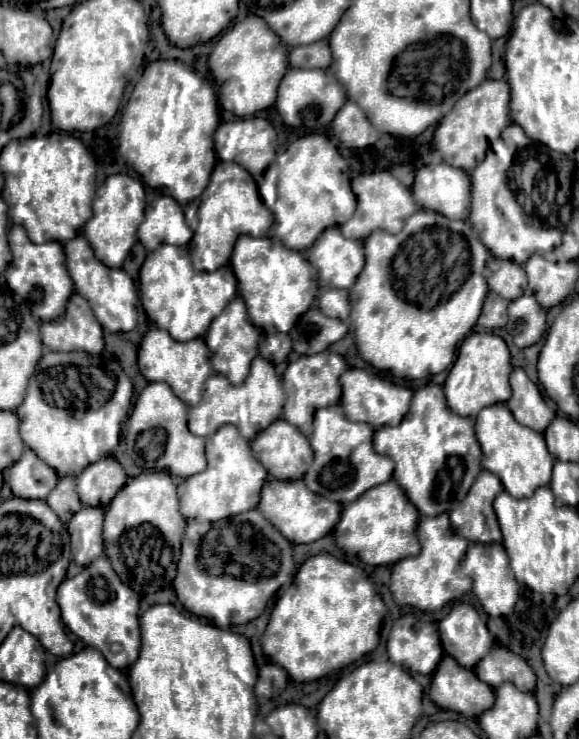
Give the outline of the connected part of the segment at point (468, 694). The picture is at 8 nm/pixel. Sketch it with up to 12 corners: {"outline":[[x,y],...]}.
{"outline":[[444,655],[430,699],[478,717],[494,691],[474,671]]}

